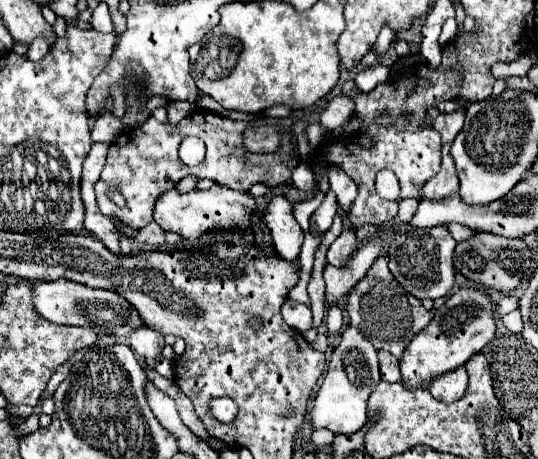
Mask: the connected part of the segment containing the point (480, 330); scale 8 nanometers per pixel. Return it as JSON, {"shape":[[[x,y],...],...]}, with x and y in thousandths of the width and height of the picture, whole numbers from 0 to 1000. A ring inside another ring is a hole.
{"shape":[[[881,627],[851,632],[825,667],[807,671],[803,702],[758,749],[743,789],[747,837],[758,845],[796,845],[807,824],[862,797],[881,771],[888,771],[914,741],[918,719],[922,697],[911,645]]]}

